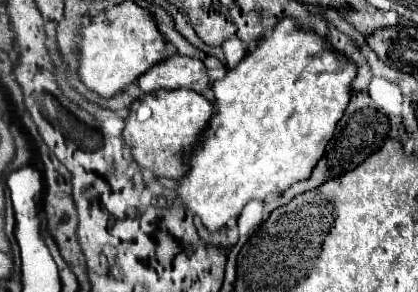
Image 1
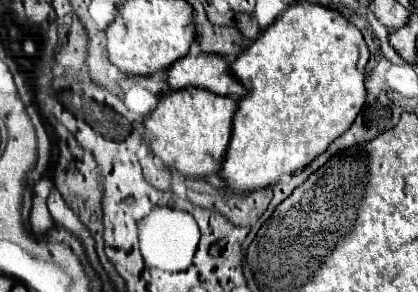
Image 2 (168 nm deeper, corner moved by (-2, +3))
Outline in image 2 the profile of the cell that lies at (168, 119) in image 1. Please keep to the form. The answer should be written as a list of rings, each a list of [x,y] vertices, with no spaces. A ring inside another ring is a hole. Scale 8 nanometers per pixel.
[[[202,88],[172,90],[160,96],[158,106],[144,120],[144,140],[152,154],[158,156],[172,172],[180,172],[186,178],[212,176],[222,168],[236,110],[238,102],[230,96],[212,94]]]

